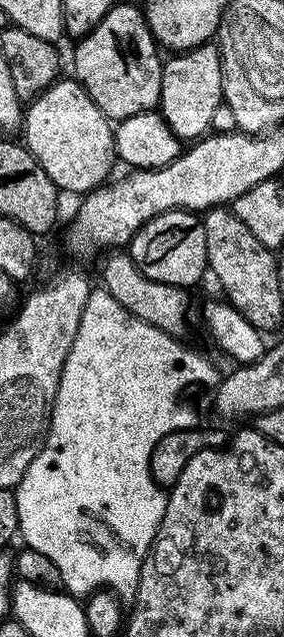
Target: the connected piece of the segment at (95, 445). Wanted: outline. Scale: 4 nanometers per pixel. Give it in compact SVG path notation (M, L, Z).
M96 287L89 292L86 299L86 311L82 311L82 323L78 323L78 335L74 335L74 347L70 347L70 355L66 355L66 363L62 367L62 375L58 383L58 395L52 408L52 422L48 428L48 436L38 451L34 463L26 467L26 475L22 475L20 484L16 486L16 502L18 503L19 536L24 536L23 544L34 551L42 551L58 567L61 586L77 599L87 598L100 591L111 591L128 603L135 598L138 591L138 579L142 571L142 563L150 551L156 538L158 527L162 523L162 515L166 515L168 494L150 475L150 455L154 451L154 443L162 439L162 435L170 435L170 431L190 429L197 424L196 413L188 405L180 402L180 396L195 385L215 387L220 384L222 373L219 373L206 358L192 349L187 349L173 334L163 333L158 327L130 315L114 295L110 295L103 287Z

